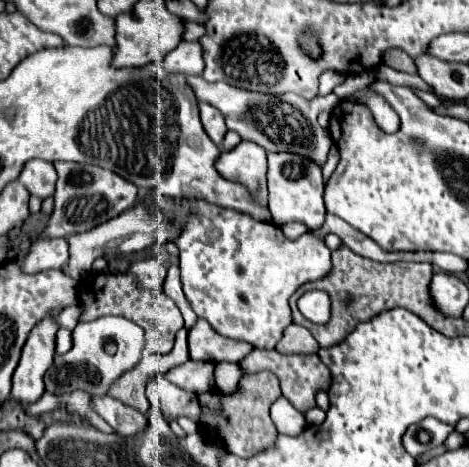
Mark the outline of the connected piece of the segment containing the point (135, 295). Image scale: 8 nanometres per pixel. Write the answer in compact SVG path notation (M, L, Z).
M131 272L123 274L89 274L81 284L79 284L79 306L81 306L81 316L79 322L95 320L107 314L117 314L123 318L133 320L137 326L145 330L145 340L149 346L153 346L153 352L159 354L169 354L173 348L173 340L179 328L183 328L183 316L175 302L165 296L161 288L155 290L143 290L137 288L137 280Z

